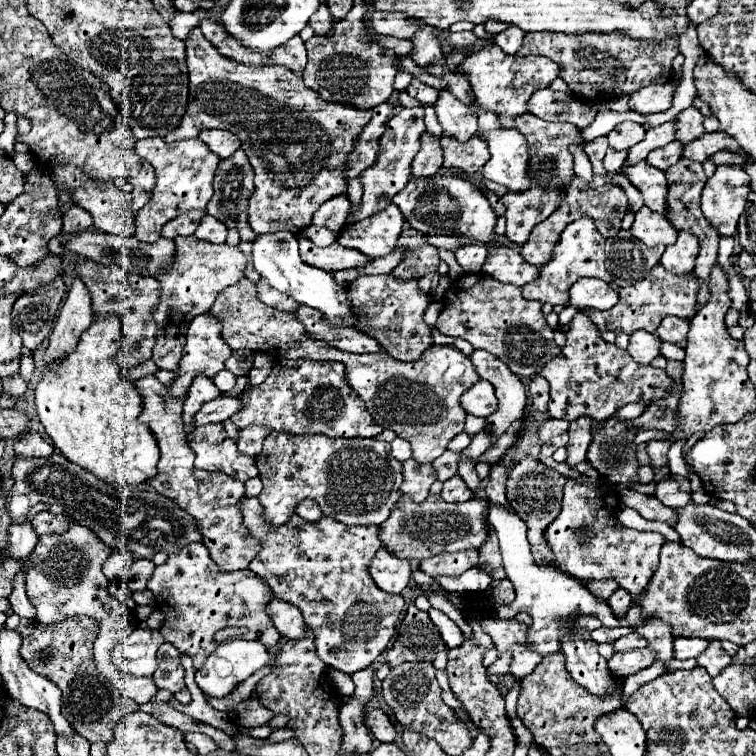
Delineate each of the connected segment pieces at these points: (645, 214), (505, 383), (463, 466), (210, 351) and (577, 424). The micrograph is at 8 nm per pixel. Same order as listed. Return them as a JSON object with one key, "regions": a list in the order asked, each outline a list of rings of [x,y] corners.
{"regions":[[[[642,206],[636,212],[636,220],[634,220],[630,232],[634,238],[638,238],[640,242],[644,242],[648,246],[674,244],[676,234],[678,234],[678,230],[664,216],[660,216],[658,212],[652,212],[646,206]]],[[[474,350],[470,356],[476,372],[492,382],[498,398],[498,408],[486,418],[484,430],[492,436],[492,442],[498,440],[510,426],[512,422],[520,420],[524,414],[526,406],[526,388],[520,382],[516,374],[512,374],[502,360],[492,356],[490,352],[484,350]]],[[[462,460],[462,462],[458,464],[458,474],[464,478],[466,484],[470,484],[470,490],[472,490],[474,496],[476,496],[476,490],[478,490],[478,486],[480,486],[480,478],[476,476],[474,464],[476,464],[476,460]]],[[[208,314],[196,316],[190,322],[190,326],[188,326],[186,346],[184,346],[184,354],[182,354],[182,360],[178,364],[176,376],[174,376],[174,380],[170,384],[166,384],[170,398],[184,400],[186,394],[188,394],[188,388],[194,382],[194,378],[200,376],[200,374],[206,376],[206,378],[214,378],[220,370],[224,370],[224,362],[228,360],[230,354],[232,354],[232,350],[220,338],[220,324],[218,324],[218,320],[214,320],[214,316],[208,316]]],[[[580,418],[580,420],[570,422],[568,434],[570,434],[570,442],[566,444],[566,450],[568,450],[566,464],[570,468],[576,468],[576,464],[586,460],[586,452],[592,442],[592,436],[588,436],[588,418]]]]}

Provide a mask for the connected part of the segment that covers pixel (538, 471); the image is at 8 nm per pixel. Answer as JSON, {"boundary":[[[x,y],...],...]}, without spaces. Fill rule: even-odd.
{"boundary":[[[522,458],[508,474],[506,494],[508,504],[524,516],[524,522],[528,524],[528,540],[532,544],[532,552],[536,552],[536,560],[544,564],[552,564],[552,556],[548,556],[548,544],[544,544],[544,526],[548,526],[560,512],[560,500],[562,500],[562,488],[564,488],[564,476],[556,470],[544,466],[538,458]]]}

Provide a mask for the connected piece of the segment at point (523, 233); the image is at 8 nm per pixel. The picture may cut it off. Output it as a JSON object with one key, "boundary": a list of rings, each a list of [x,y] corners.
{"boundary":[[[522,114],[516,116],[516,128],[524,134],[526,142],[528,142],[528,152],[530,152],[530,160],[528,160],[528,178],[532,182],[532,188],[522,190],[522,192],[506,192],[502,196],[502,202],[506,206],[506,236],[510,242],[516,244],[524,244],[528,240],[528,234],[532,232],[532,228],[546,220],[552,210],[556,210],[560,206],[560,202],[566,196],[566,190],[570,186],[570,182],[574,180],[574,160],[570,154],[570,146],[580,146],[584,148],[586,140],[582,138],[582,130],[576,128],[574,124],[562,122],[562,124],[554,124],[554,122],[544,122],[540,118],[536,118],[534,114]]]}

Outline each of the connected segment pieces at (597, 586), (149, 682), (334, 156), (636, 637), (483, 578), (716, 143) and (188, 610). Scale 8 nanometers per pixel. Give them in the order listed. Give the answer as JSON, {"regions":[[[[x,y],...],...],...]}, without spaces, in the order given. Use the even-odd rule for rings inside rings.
{"regions":[[[[592,580],[588,582],[588,588],[592,588],[592,592],[596,592],[596,596],[604,596],[604,600],[610,598],[610,594],[618,588],[616,580]]],[[[70,524],[70,528],[60,536],[40,536],[38,544],[28,556],[28,562],[34,562],[34,566],[26,574],[26,592],[36,608],[36,622],[50,626],[56,622],[62,622],[66,618],[72,618],[74,614],[86,614],[98,622],[98,636],[94,640],[94,664],[96,670],[114,684],[114,688],[126,696],[132,698],[138,704],[150,702],[152,696],[158,692],[152,676],[132,676],[120,672],[112,664],[112,644],[120,642],[124,636],[136,628],[134,614],[120,604],[110,592],[108,592],[108,580],[102,574],[102,564],[112,554],[112,548],[104,546],[94,532],[80,524]]],[[[196,26],[188,38],[186,38],[186,62],[188,62],[188,74],[190,74],[190,100],[188,100],[188,110],[182,118],[182,124],[170,132],[164,140],[166,142],[176,142],[176,140],[186,140],[186,138],[196,138],[200,134],[200,130],[204,128],[222,128],[222,130],[230,130],[234,134],[238,134],[240,142],[242,142],[242,150],[246,152],[252,168],[254,168],[254,192],[248,200],[248,222],[250,222],[250,228],[254,232],[278,232],[278,230],[290,230],[294,234],[300,234],[304,228],[310,226],[310,220],[312,220],[312,214],[330,198],[334,196],[346,196],[348,194],[348,180],[344,176],[344,172],[348,170],[348,156],[354,152],[356,148],[356,138],[360,136],[360,132],[364,130],[364,126],[368,124],[368,120],[372,118],[372,112],[358,112],[358,108],[348,108],[344,104],[336,104],[336,102],[324,102],[320,100],[310,88],[304,86],[302,78],[292,74],[288,68],[284,66],[250,66],[250,64],[240,64],[236,60],[230,60],[226,56],[222,56],[218,52],[218,48],[214,48],[206,38],[204,34],[200,32],[200,28]]],[[[632,632],[632,634],[628,634],[628,636],[622,636],[622,638],[618,638],[616,642],[612,642],[612,648],[616,650],[616,652],[624,652],[624,650],[636,650],[636,648],[646,648],[646,640],[638,634],[638,632]]],[[[474,568],[458,578],[436,578],[436,582],[440,582],[442,588],[446,588],[448,592],[484,592],[488,588],[488,584],[492,582],[490,574],[484,572],[482,568]],[[474,572],[474,574],[470,574]]],[[[706,132],[698,140],[692,140],[692,142],[684,144],[682,158],[704,162],[706,158],[710,158],[712,154],[716,154],[718,150],[724,150],[724,148],[732,150],[732,152],[740,152],[740,154],[746,156],[746,152],[728,134],[724,134],[724,132],[712,132],[712,134],[708,134]]],[[[190,544],[180,552],[170,554],[162,566],[156,566],[148,580],[148,590],[152,590],[158,610],[164,614],[160,634],[180,652],[190,654],[196,670],[212,654],[214,634],[226,626],[246,626],[248,640],[258,640],[268,648],[278,646],[282,640],[266,612],[274,598],[268,584],[252,570],[220,572],[204,544]]]]}

